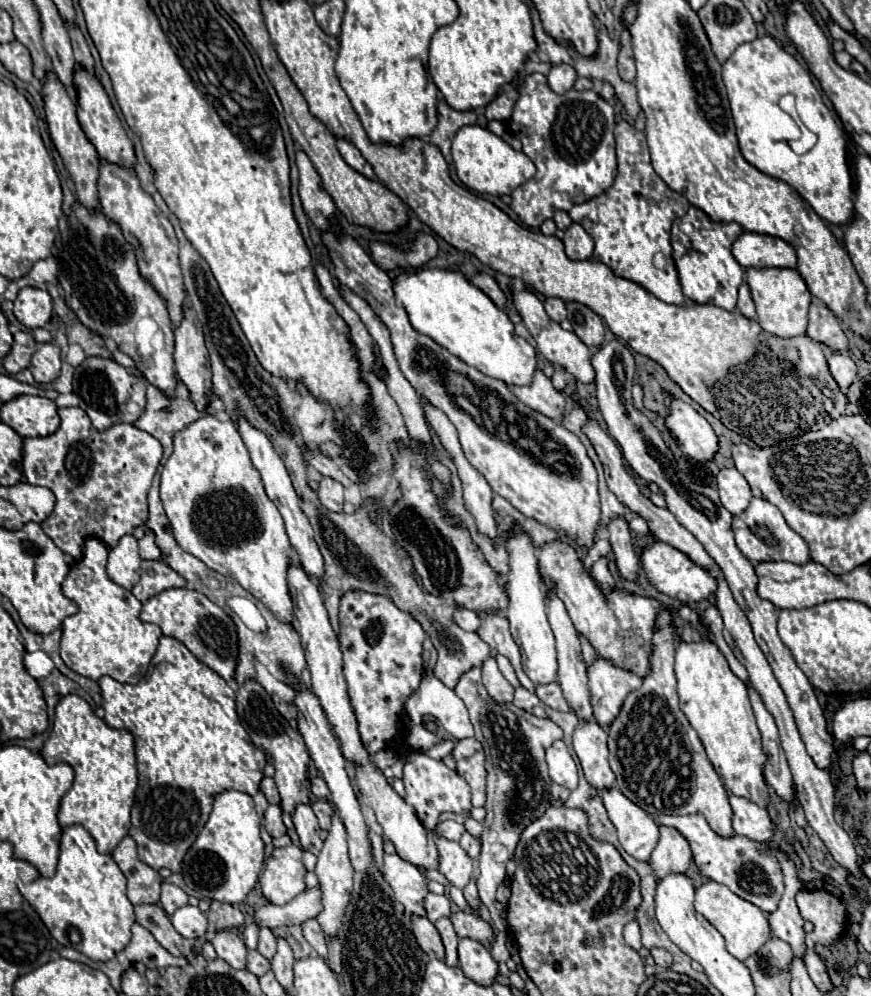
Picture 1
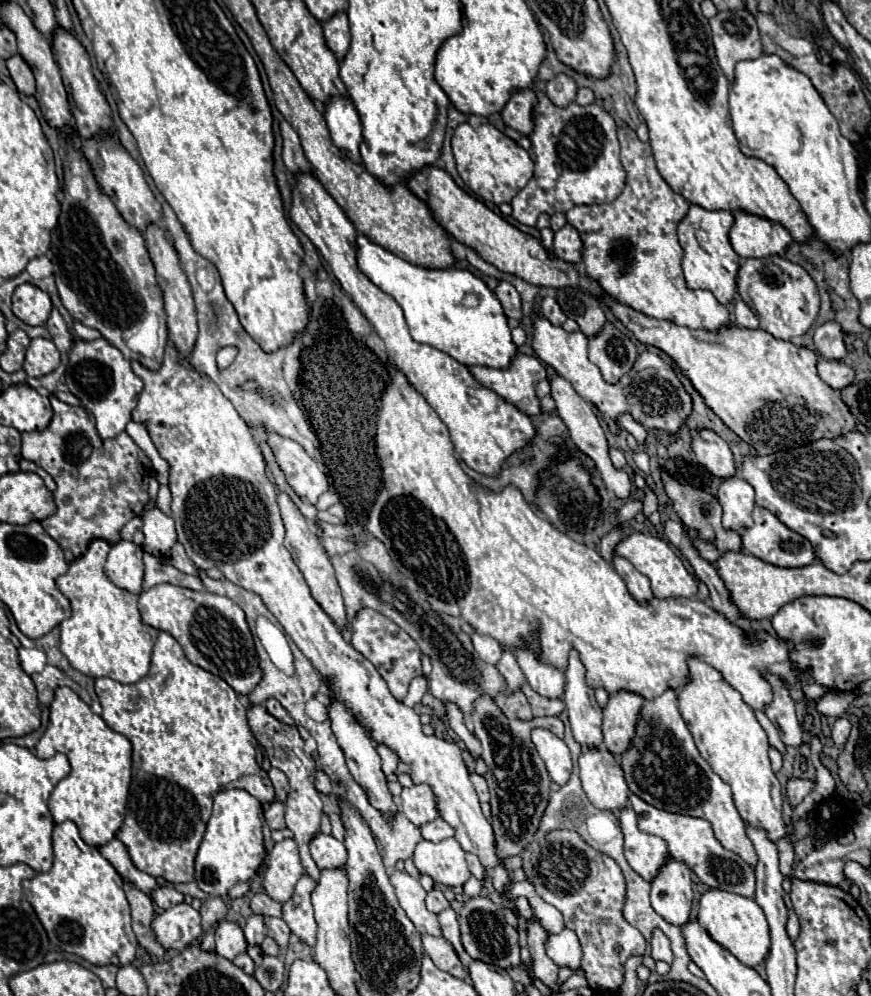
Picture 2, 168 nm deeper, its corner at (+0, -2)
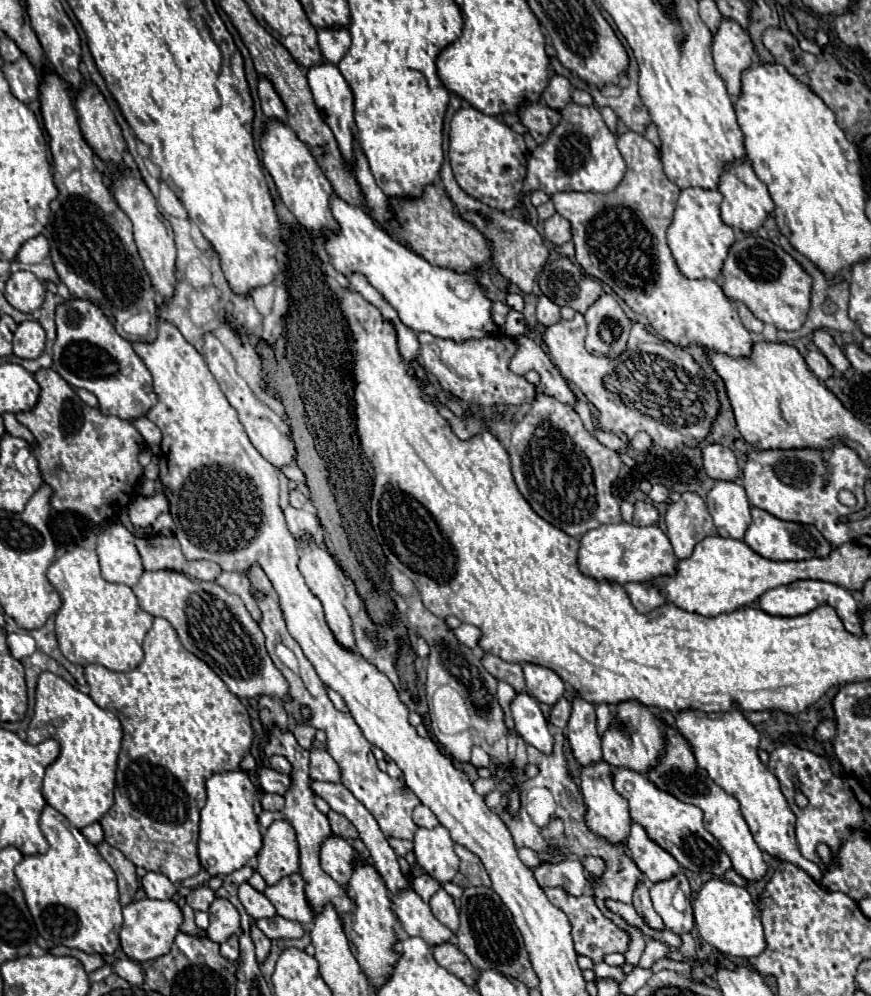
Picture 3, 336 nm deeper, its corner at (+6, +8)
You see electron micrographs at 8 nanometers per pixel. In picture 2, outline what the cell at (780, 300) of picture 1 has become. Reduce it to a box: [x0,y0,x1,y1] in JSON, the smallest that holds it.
[738,256,820,340]

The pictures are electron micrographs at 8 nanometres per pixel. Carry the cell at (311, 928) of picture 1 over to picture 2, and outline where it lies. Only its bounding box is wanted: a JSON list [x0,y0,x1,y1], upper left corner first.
[282,874,316,946]

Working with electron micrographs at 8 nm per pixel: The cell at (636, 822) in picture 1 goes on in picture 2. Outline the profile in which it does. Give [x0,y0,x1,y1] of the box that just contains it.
[618,808,670,882]

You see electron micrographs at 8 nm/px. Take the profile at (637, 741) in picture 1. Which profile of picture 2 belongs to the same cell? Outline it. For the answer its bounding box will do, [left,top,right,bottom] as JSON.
[620,690,756,868]

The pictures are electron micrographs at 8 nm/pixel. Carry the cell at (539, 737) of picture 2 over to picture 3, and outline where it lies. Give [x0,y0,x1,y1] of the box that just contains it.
[510,694,554,754]

